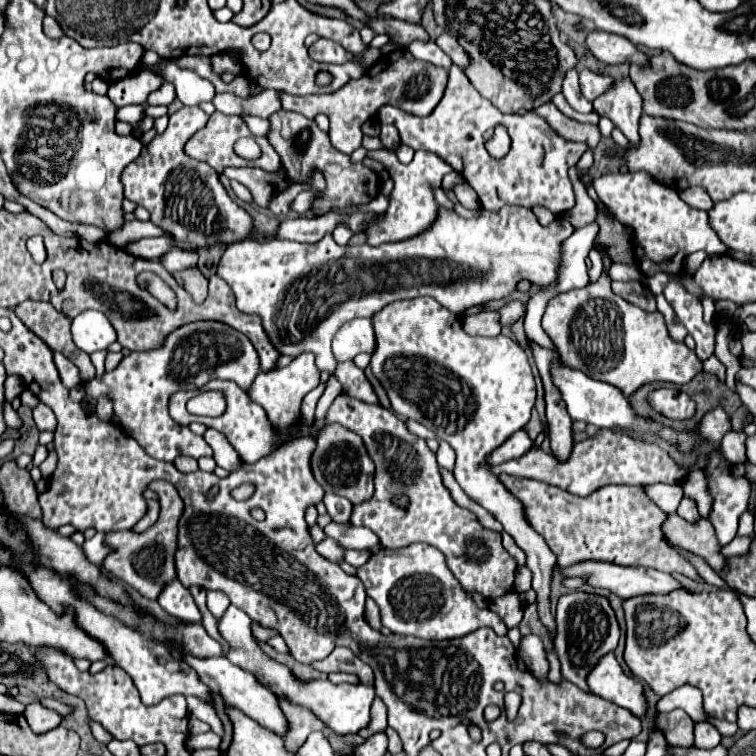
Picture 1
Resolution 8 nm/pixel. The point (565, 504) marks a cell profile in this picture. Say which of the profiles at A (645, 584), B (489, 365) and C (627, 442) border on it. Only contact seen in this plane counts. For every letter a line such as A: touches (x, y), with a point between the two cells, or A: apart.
A: touches (619, 565)
B: touches (527, 518)
C: touches (566, 489)

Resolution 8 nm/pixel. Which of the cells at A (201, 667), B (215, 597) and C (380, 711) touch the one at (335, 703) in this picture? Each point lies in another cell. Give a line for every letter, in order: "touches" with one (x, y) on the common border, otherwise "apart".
A: touches (253, 677)
B: touches (224, 611)
C: touches (369, 715)

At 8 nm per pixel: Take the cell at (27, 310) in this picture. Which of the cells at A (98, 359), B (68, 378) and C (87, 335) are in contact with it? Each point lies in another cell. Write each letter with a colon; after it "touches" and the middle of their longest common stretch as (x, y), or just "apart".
A: touches (92, 365)
B: touches (72, 362)
C: touches (73, 340)

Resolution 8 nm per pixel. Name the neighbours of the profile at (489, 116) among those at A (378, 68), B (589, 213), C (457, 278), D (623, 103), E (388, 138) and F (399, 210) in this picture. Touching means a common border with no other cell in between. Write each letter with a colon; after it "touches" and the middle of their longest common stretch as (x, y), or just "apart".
A: touches (412, 113)
B: touches (572, 189)
C: touches (508, 205)
D: apart
E: touches (396, 128)
F: touches (438, 156)

